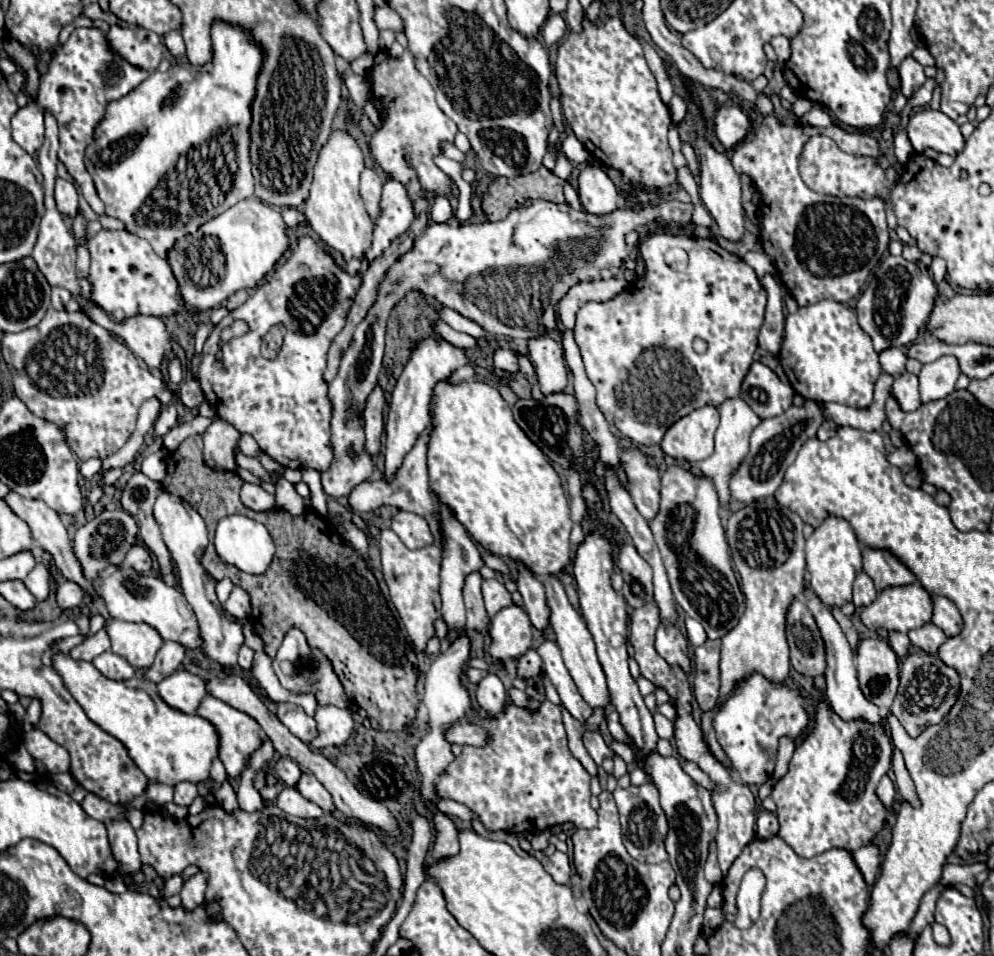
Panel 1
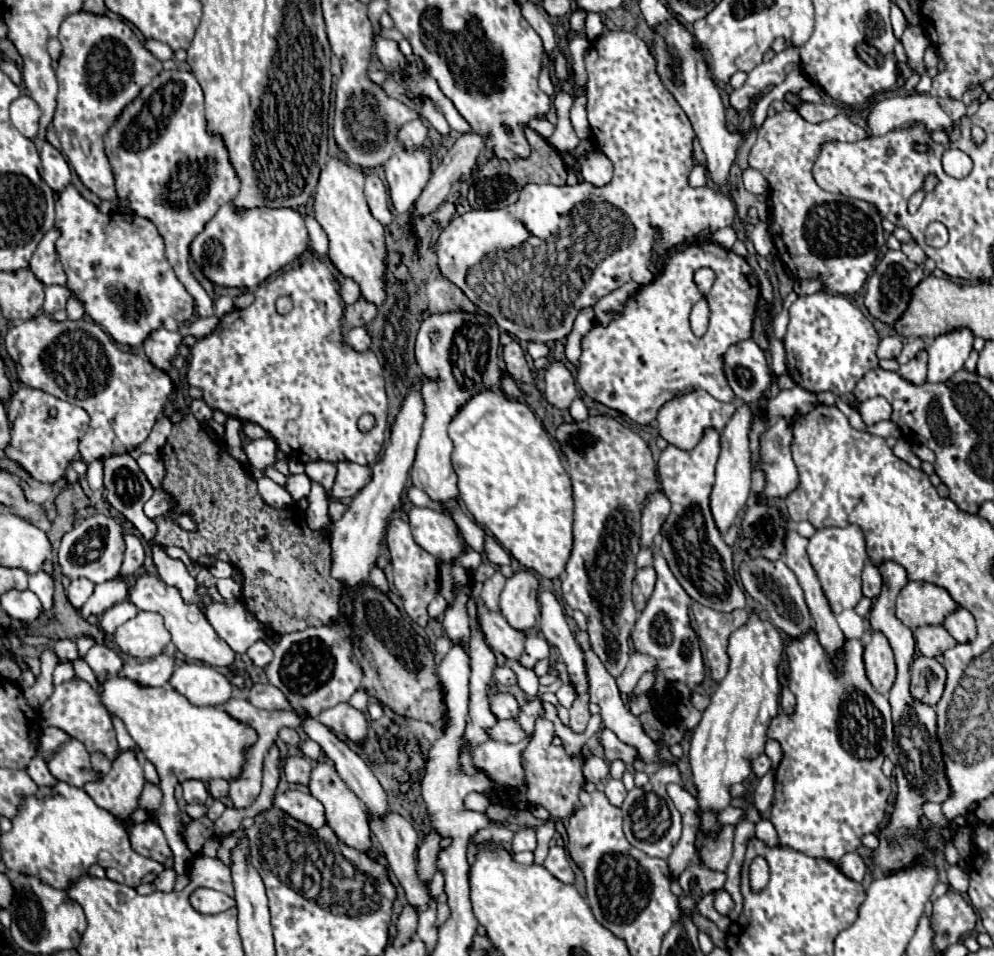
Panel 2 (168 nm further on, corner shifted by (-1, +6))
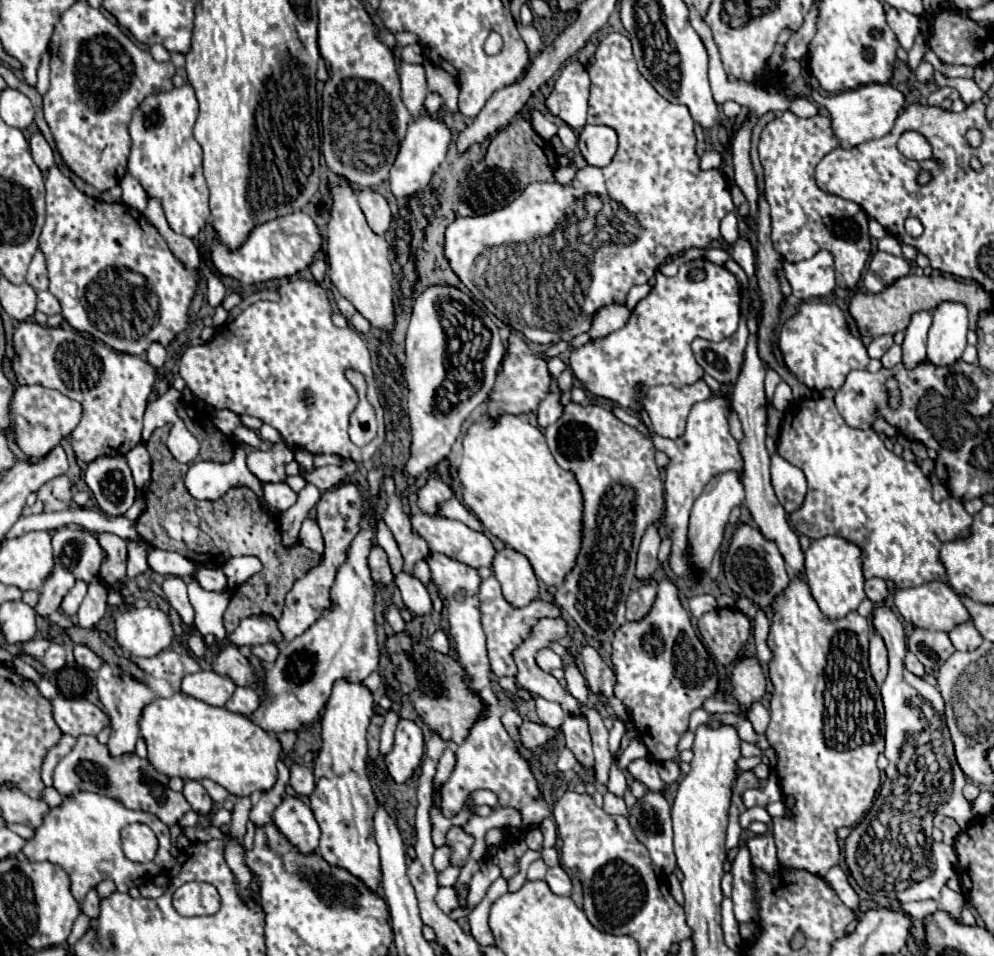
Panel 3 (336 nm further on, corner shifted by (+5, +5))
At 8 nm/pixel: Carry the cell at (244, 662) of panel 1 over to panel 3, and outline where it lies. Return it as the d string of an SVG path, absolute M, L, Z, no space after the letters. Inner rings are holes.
M265 643L265 645L255 645L255 647L251 647L251 653L253 653L255 657L259 657L261 661L265 661L265 663L273 663L275 657L277 657L277 653L279 653L279 649L277 649L273 643Z

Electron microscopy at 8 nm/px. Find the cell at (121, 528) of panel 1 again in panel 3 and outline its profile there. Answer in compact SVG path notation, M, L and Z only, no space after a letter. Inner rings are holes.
M61 527L53 533L51 543L53 543L55 565L53 565L49 579L45 579L45 583L43 583L41 597L39 597L39 603L35 607L35 611L43 617L47 617L55 609L59 609L61 599L73 587L73 579L83 579L85 583L95 581L97 571L101 569L101 563L105 561L105 551L101 551L101 545L97 543L97 535L83 529L83 527Z

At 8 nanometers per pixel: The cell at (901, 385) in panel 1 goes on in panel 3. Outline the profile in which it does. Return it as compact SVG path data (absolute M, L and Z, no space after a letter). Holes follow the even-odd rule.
M919 311L911 317L911 323L905 329L905 341L903 341L903 365L907 369L913 369L925 361L929 327L931 327L931 313Z

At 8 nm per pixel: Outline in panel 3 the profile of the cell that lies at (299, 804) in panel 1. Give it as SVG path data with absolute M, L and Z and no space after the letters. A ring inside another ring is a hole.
M285 795L281 805L273 811L273 821L279 831L299 847L303 853L311 853L319 845L319 825L313 817L309 805L305 805L299 797Z

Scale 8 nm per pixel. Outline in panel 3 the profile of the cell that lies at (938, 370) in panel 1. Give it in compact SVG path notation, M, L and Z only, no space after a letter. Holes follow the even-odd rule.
M941 303L933 311L927 361L935 367L949 367L961 359L967 347L967 329L967 309L961 303Z

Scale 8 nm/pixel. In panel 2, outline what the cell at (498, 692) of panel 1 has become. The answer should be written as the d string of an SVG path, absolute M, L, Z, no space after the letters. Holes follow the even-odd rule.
M503 692L503 694L493 694L491 696L491 712L497 716L497 718L517 718L519 716L519 704L517 700Z

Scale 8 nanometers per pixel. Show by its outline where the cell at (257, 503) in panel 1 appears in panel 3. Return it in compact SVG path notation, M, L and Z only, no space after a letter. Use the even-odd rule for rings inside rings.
M263 483L263 499L269 503L269 507L283 513L295 503L297 493L291 491L285 483Z

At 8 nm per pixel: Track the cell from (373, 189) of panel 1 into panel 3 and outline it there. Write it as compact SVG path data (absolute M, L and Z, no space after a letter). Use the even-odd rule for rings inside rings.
M361 189L359 191L359 207L367 217L369 227L377 233L383 235L389 225L391 225L391 211L385 201L385 197L373 189Z

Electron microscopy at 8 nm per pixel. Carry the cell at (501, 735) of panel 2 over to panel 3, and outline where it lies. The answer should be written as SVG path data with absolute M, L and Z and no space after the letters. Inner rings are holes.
M525 721L519 727L519 739L521 745L527 749L535 749L535 747L543 747L549 739L555 737L555 729L547 727L547 725L539 725L539 723L529 723Z

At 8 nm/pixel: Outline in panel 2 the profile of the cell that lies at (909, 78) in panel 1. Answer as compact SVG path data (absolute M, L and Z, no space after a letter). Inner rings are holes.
M909 24L901 36L901 44L907 52L907 58L909 58L909 66L913 68L913 72L919 72L923 74L925 68L923 68L923 52L925 48L929 46L929 38L925 34L925 30L921 26L915 26L915 24Z

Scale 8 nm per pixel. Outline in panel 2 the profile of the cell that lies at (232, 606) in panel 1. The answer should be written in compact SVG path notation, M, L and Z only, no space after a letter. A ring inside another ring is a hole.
M231 578L217 580L217 590L223 598L241 598L241 586L235 586Z

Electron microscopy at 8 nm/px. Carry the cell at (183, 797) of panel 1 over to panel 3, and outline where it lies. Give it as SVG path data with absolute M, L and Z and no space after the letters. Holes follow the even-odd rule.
M187 779L187 781L185 781L185 787L183 787L183 795L185 795L187 803L191 805L191 809L197 811L199 815L209 815L209 813L211 813L213 801L209 799L205 787L203 787L199 781Z

